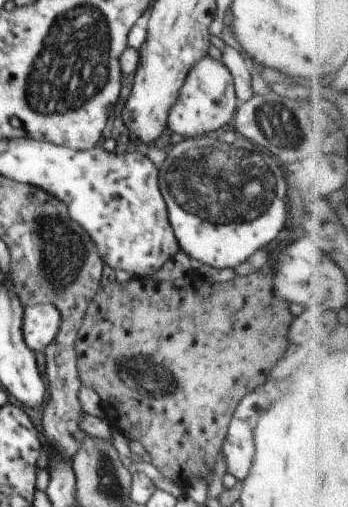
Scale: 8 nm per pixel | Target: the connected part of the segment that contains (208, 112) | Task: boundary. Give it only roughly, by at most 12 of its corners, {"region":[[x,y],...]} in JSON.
{"region":[[206,55],[188,72],[168,129],[182,139],[230,123],[228,67]]}

